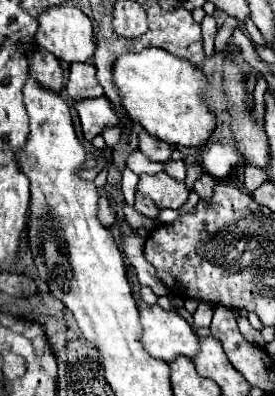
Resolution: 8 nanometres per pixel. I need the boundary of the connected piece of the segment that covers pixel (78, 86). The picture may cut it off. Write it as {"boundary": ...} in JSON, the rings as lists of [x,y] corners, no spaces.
{"boundary":[[[73,63],[69,67],[67,93],[71,99],[91,99],[103,95],[103,89],[95,79],[95,67],[91,63]]]}

